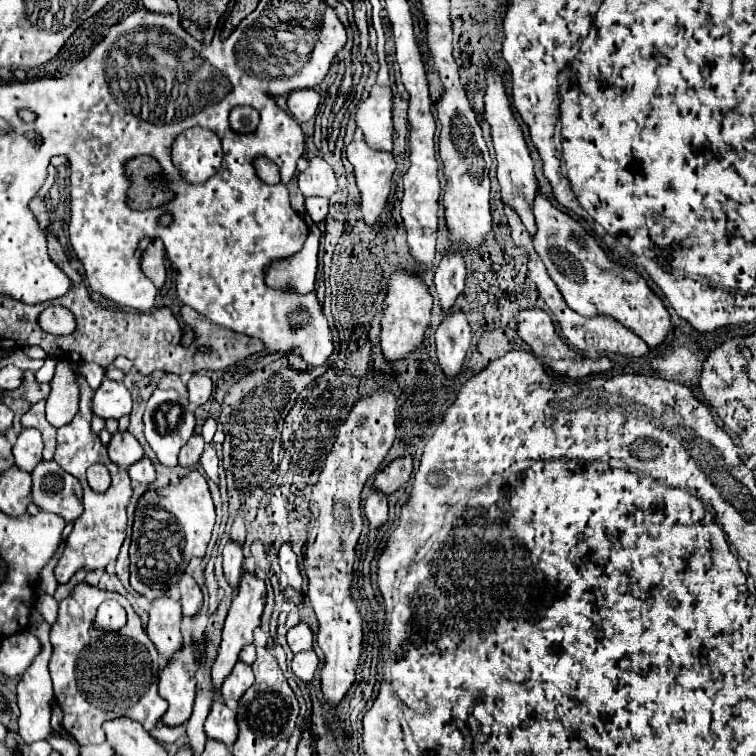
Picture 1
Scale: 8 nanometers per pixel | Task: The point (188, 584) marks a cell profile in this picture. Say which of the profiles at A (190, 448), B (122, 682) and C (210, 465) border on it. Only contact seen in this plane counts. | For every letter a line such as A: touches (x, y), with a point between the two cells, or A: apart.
A: apart
B: apart
C: apart

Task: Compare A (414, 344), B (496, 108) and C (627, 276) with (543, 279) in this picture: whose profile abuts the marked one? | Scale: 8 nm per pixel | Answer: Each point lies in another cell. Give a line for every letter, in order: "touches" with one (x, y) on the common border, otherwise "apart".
A: apart
B: touches (519, 219)
C: touches (611, 318)

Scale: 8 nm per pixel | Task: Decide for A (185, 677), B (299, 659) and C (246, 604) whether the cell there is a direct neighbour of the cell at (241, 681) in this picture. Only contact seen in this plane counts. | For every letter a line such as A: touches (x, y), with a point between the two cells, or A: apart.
A: apart
B: apart
C: touches (227, 677)

